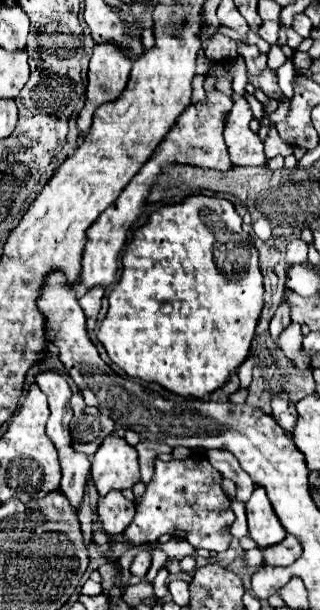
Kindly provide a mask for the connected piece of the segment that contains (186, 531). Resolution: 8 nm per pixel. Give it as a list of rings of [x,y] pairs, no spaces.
[[[202,454],[190,456],[186,460],[156,462],[152,482],[146,486],[142,498],[136,500],[136,516],[122,536],[128,538],[130,544],[140,546],[148,540],[158,540],[162,534],[172,534],[188,540],[194,548],[224,552],[232,536],[222,534],[222,526],[234,522],[234,512],[220,482],[222,474],[212,468]]]

